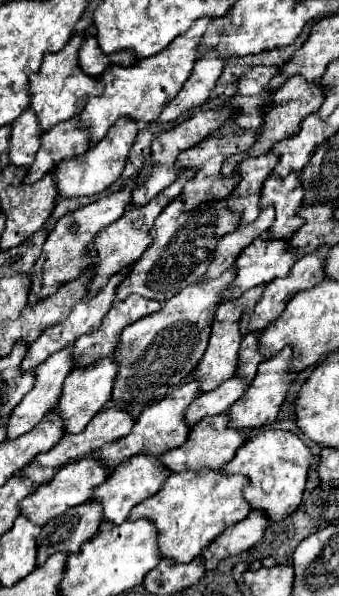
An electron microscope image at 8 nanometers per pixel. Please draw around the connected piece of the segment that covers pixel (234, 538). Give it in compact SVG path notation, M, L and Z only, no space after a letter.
M251 511L245 517L245 521L231 525L231 529L223 531L203 551L205 569L213 571L221 559L227 559L227 557L233 557L233 555L239 555L239 553L251 549L255 543L261 541L267 523L269 523L269 519L261 511Z

